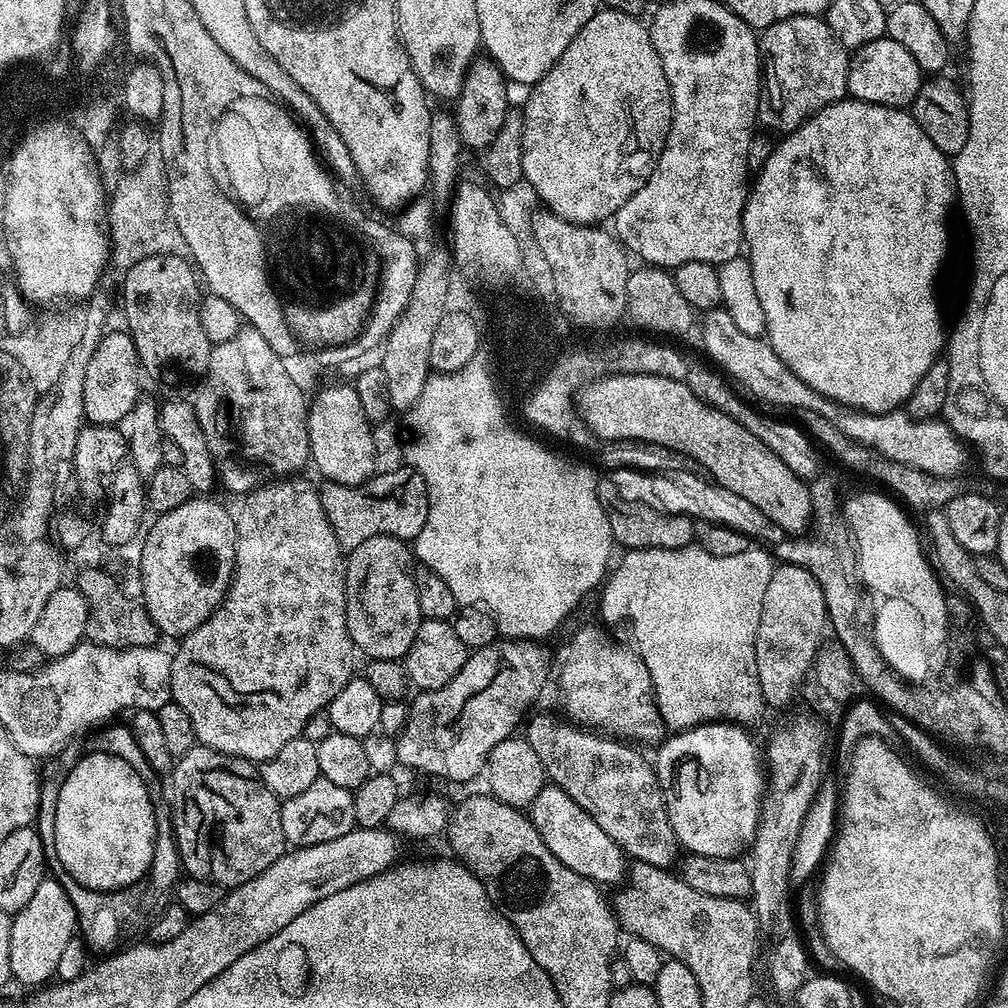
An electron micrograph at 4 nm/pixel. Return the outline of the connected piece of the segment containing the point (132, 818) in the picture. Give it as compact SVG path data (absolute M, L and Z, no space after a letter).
M89 751L58 789L58 806L54 821L54 846L62 866L82 887L102 892L116 892L138 882L147 873L156 849L156 806L151 804L146 784L129 762L114 754Z

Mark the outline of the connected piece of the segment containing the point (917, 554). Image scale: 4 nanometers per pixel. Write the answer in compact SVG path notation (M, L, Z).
M858 492L846 498L842 506L858 544L859 579L881 599L905 599L930 616L950 614L939 575L933 563L928 562L918 532L904 514L905 509L893 497L880 492Z

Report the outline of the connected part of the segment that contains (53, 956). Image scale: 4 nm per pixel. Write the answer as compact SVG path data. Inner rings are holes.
M45 878L34 890L34 895L22 910L12 916L10 926L10 970L12 980L20 984L36 984L32 986L44 986L55 977L58 970L58 961L64 947L70 943L70 938L77 935L76 912L66 890L53 878Z

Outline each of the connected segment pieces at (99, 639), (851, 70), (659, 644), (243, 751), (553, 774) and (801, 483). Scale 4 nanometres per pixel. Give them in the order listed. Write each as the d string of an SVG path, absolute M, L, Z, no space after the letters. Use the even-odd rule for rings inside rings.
M96 568L87 574L82 572L76 576L74 580L75 587L80 589L82 598L86 598L86 606L88 607L88 630L87 639L95 644L104 644L106 647L112 648L130 648L130 647L150 647L157 643L158 629L156 623L150 618L150 614L144 609L143 603L139 599L131 600L122 589L116 585L117 577L112 577L111 571Z
M883 35L866 46L855 49L848 61L848 96L854 100L881 104L887 108L904 108L911 105L922 83L918 62L898 42Z
M689 546L678 550L634 548L623 555L603 581L599 593L600 616L605 625L624 624L628 620L631 643L650 672L652 693L656 696L665 729L696 728L709 722L731 722L741 726L758 723L766 705L758 682L756 640L762 622L762 598L766 598L766 586L770 586L774 567L773 553L768 548L749 546L742 554L714 558L714 554L706 554L699 546Z
M285 478L274 480L270 484L263 484L247 493L240 504L240 513L235 513L236 522L236 569L232 572L232 584L228 593L224 595L224 601L216 607L216 612L210 614L202 626L198 626L193 632L179 641L180 649L175 650L172 657L172 677L170 678L170 690L172 700L186 714L190 714L190 722L194 722L194 734L197 741L203 747L213 748L219 752L225 752L231 756L241 756L243 760L263 762L274 758L286 742L304 735L304 727L310 718L310 714L318 714L325 711L339 692L348 684L354 676L352 671L352 652L354 645L348 637L346 626L346 590L344 589L344 569L346 567L346 553L341 548L338 538L334 538L334 530L326 518L326 510L322 510L322 502L317 485L311 484L304 478Z
M536 716L529 719L526 738L534 746L534 754L544 764L547 779L560 788L624 852L625 857L642 864L653 864L665 870L677 863L682 849L666 810L664 792L656 777L656 769L644 761L640 752L635 752L631 743L613 738L579 724L563 722L559 724L552 716Z
M604 374L597 379L587 381L578 392L578 409L581 419L600 442L615 440L640 440L656 443L680 452L692 464L701 464L707 475L717 485L731 494L740 495L742 499L760 508L762 514L784 534L804 534L813 523L812 510L814 503L813 489L802 477L794 474L782 459L772 454L745 426L736 422L728 413L716 410L714 406L700 401L684 380L660 377L654 374Z

